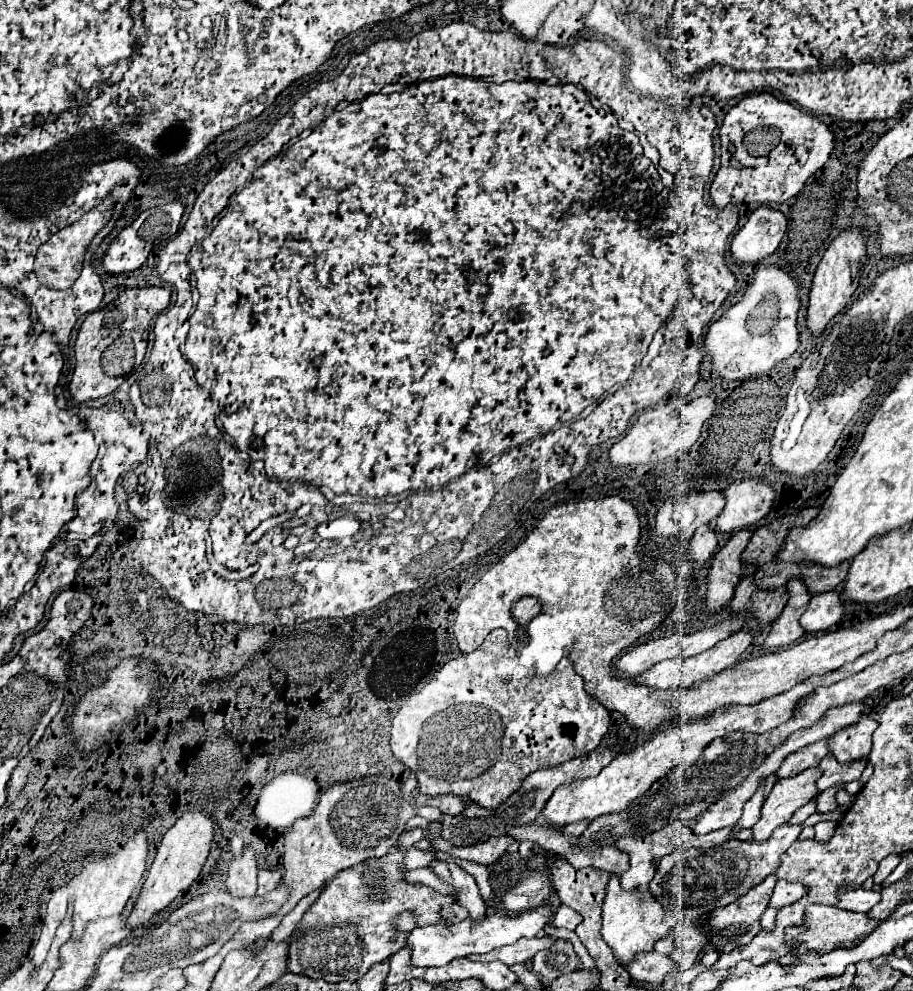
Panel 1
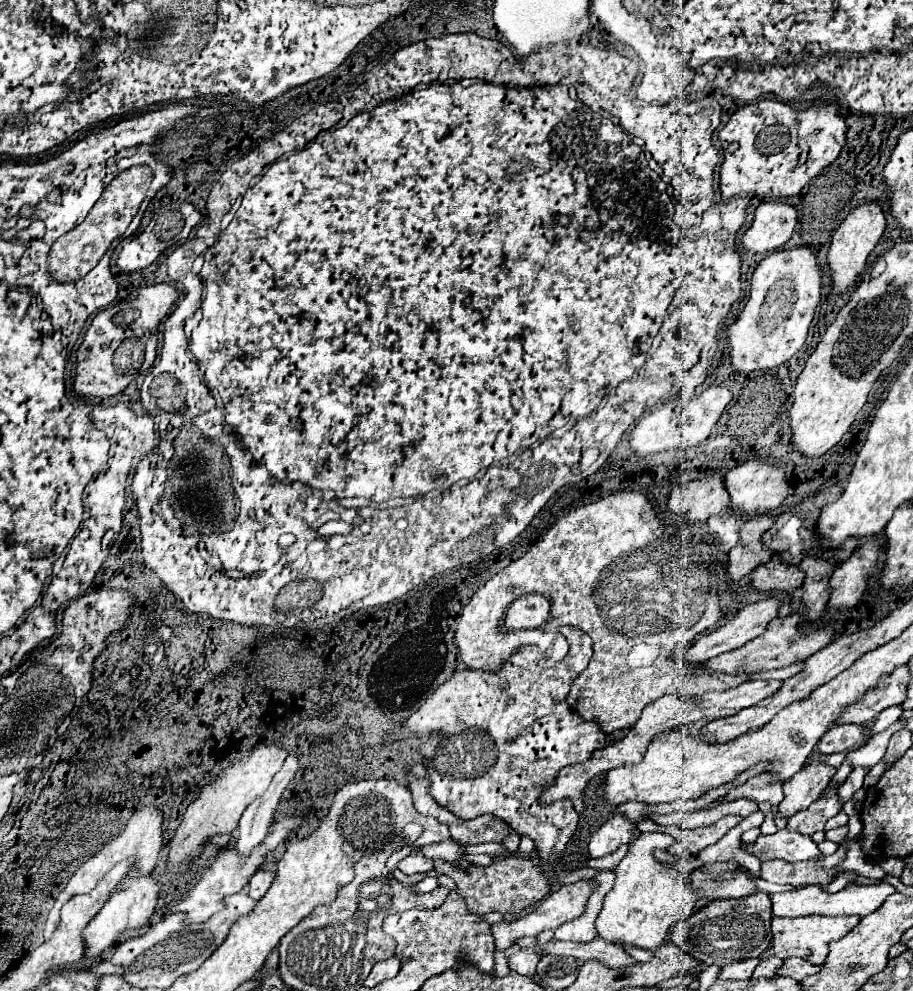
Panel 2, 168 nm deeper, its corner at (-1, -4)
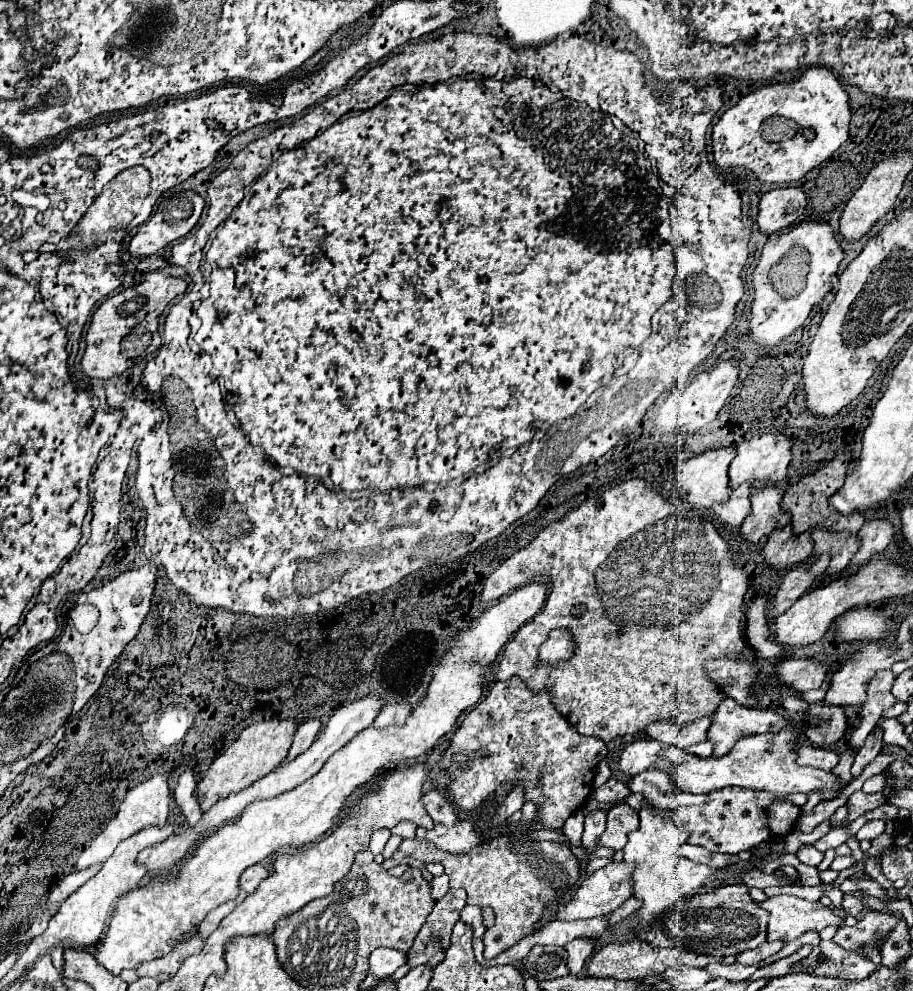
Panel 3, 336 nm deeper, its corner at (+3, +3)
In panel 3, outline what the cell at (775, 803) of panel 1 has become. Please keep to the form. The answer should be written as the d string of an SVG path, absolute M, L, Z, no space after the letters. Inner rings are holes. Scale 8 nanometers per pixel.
M802 746L798 750L798 760L796 764L800 766L812 766L812 768L820 768L824 772L830 772L836 762L838 762L838 754L832 750L824 750L824 748L814 748L814 746Z

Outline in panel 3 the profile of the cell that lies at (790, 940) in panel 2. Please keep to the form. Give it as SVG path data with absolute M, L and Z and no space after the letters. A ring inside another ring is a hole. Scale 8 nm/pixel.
M796 896L768 898L762 908L770 912L768 942L780 940L782 944L790 944L806 932L820 932L826 926L838 928L844 924L844 918L834 914L830 906Z

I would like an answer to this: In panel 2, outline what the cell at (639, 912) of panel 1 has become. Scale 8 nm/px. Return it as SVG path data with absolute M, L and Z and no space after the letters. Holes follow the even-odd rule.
M642 833L638 839L630 841L628 855L622 859L622 863L614 869L616 881L614 887L606 893L602 911L596 919L596 931L598 937L614 943L622 941L628 945L636 945L642 949L656 951L662 943L668 931L688 919L694 909L696 901L700 899L692 887L688 885L688 877L674 867L674 863L658 861L654 857L654 849L670 851L676 839L668 833Z

